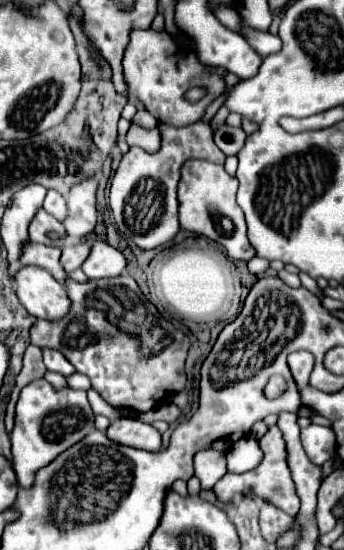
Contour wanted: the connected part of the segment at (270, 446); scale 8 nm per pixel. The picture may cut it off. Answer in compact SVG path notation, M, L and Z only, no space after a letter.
M277 425L271 426L267 430L267 434L259 440L259 446L263 450L263 460L259 462L257 468L245 472L245 474L233 474L227 472L217 484L215 484L215 494L223 503L231 502L236 494L254 495L262 501L271 502L273 505L281 508L284 512L294 517L300 509L300 501L291 478L291 470L287 464L287 446L285 446L285 438Z

